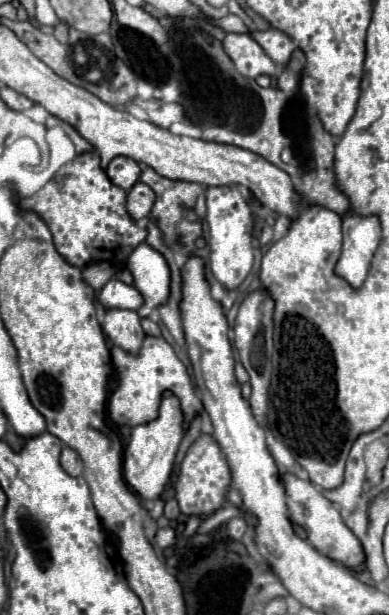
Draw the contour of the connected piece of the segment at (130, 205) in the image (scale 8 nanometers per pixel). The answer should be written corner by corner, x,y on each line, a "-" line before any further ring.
136,183
126,199
126,209
134,221
140,221
142,217
148,217
150,209
154,205
154,191
146,187
144,183

